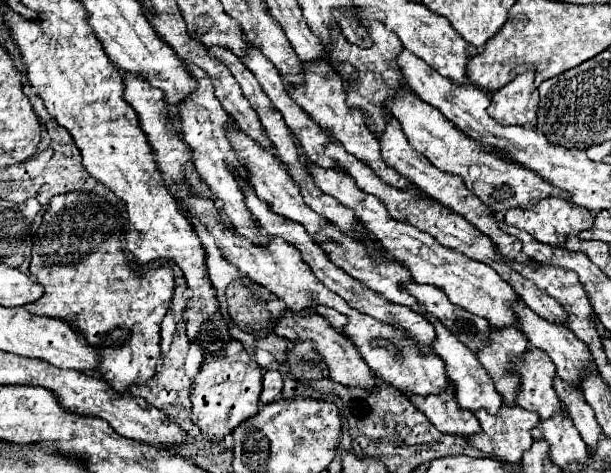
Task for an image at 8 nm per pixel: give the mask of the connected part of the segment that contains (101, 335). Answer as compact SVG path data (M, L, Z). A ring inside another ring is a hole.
M68 192L54 196L44 208L30 260L30 274L34 274L38 284L44 286L44 296L26 306L32 314L62 318L80 330L84 338L102 354L98 374L118 392L126 390L130 384L142 384L156 374L156 362L160 358L160 324L170 308L174 292L170 266L148 266L142 272L128 266L130 260L120 242L124 216L126 206L116 196L112 200L94 192Z

